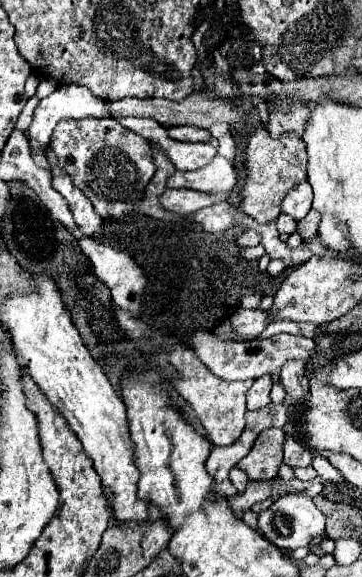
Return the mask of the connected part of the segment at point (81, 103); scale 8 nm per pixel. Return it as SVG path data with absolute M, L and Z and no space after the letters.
M61 84L53 94L49 94L47 98L43 98L39 102L39 106L35 108L33 112L33 122L27 130L27 138L29 138L29 144L31 144L31 158L33 162L43 168L43 170L49 170L49 164L47 160L43 158L43 150L47 148L49 144L49 138L51 138L51 132L55 128L55 124L59 120L69 120L69 118L83 118L83 116L107 116L107 106L105 106L105 100L97 98L91 94L89 88L85 86L77 86L77 84Z

